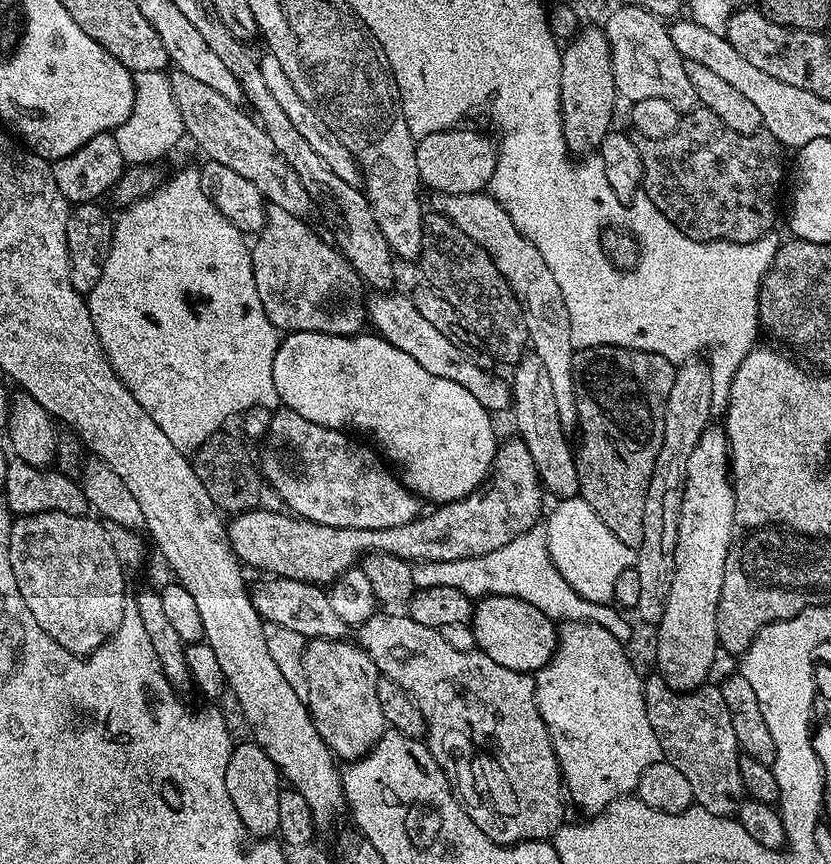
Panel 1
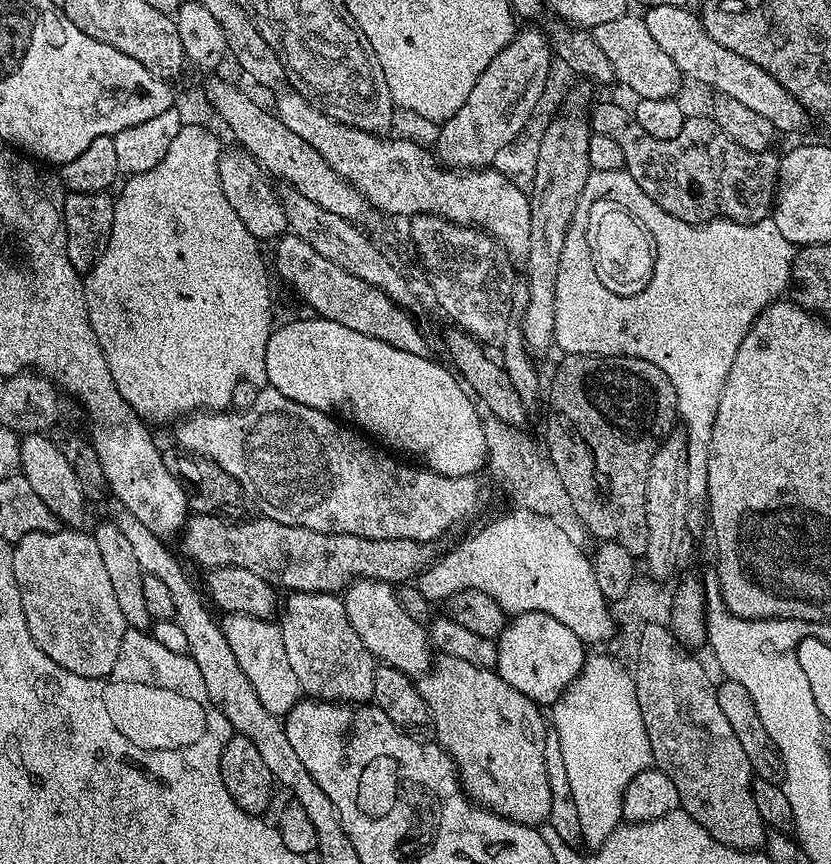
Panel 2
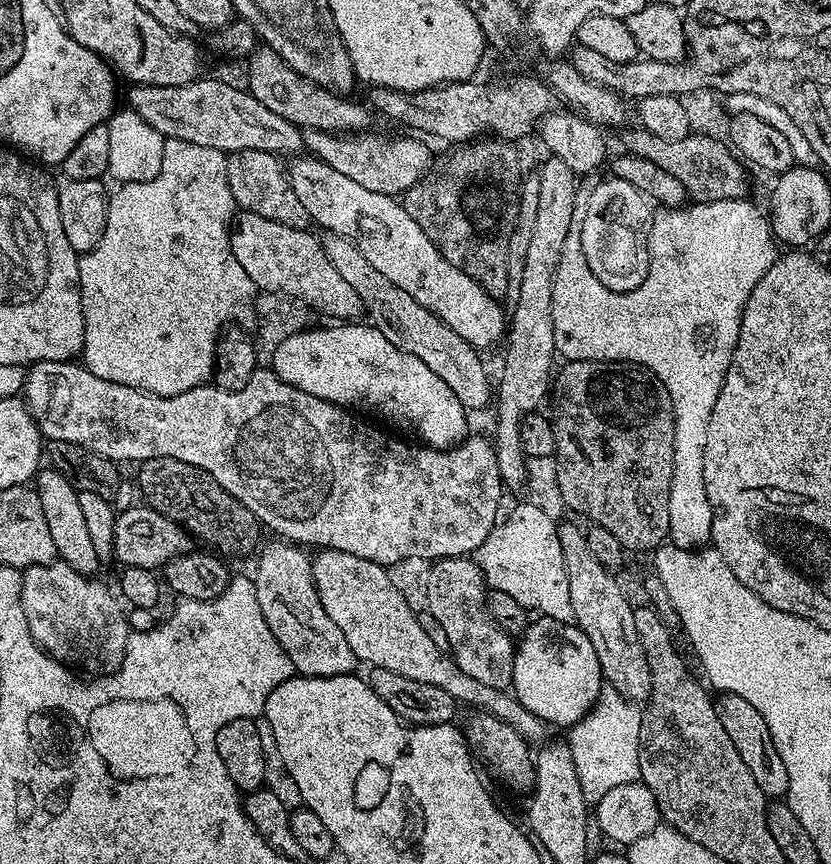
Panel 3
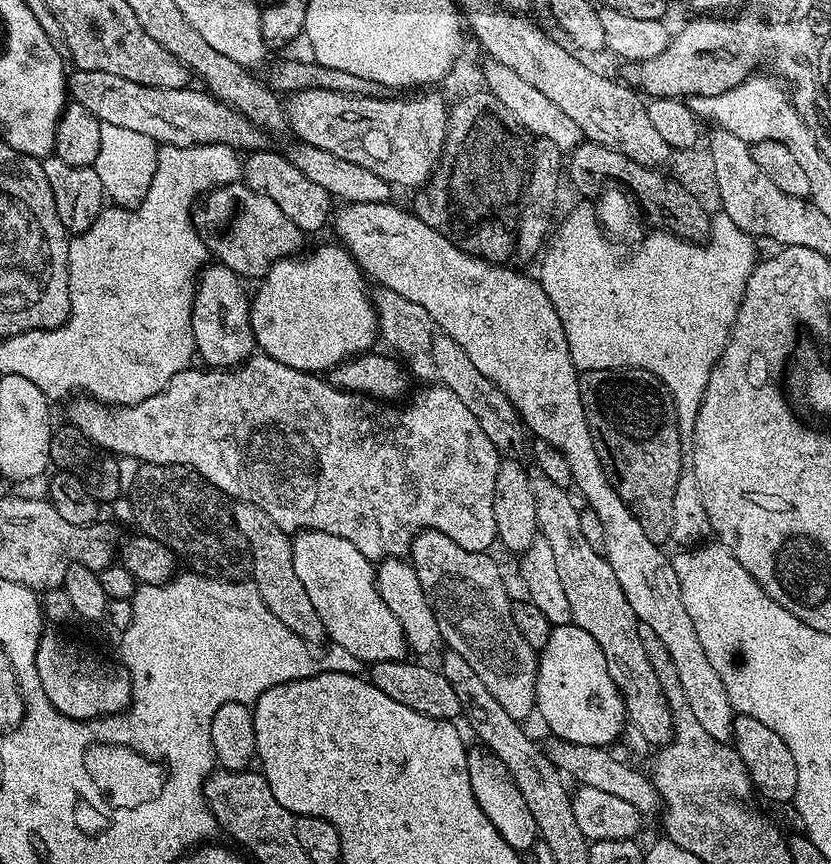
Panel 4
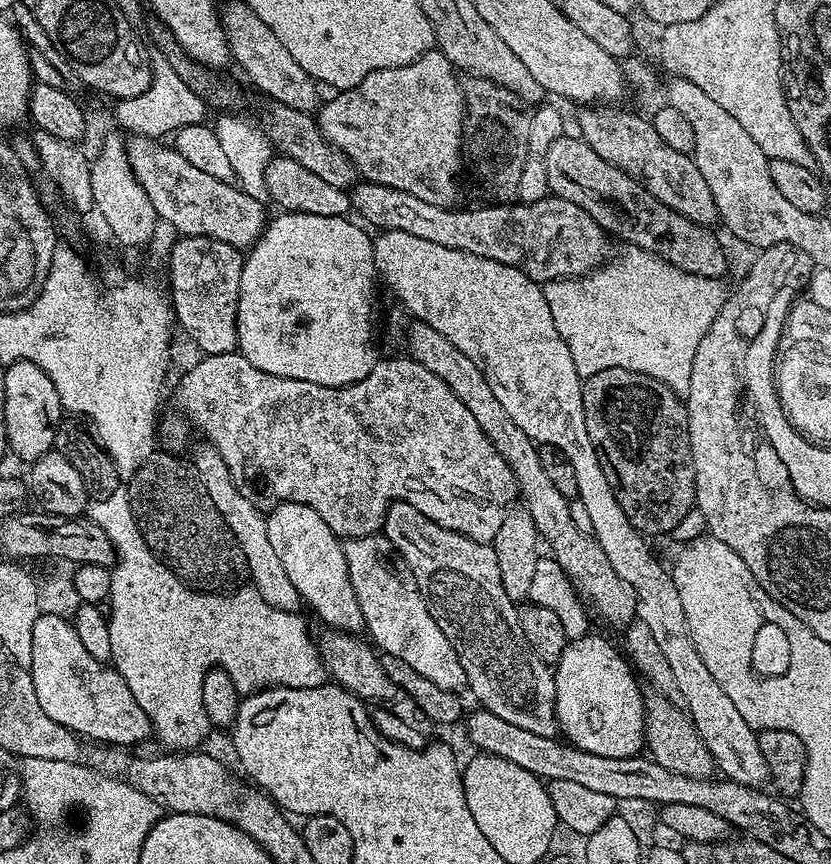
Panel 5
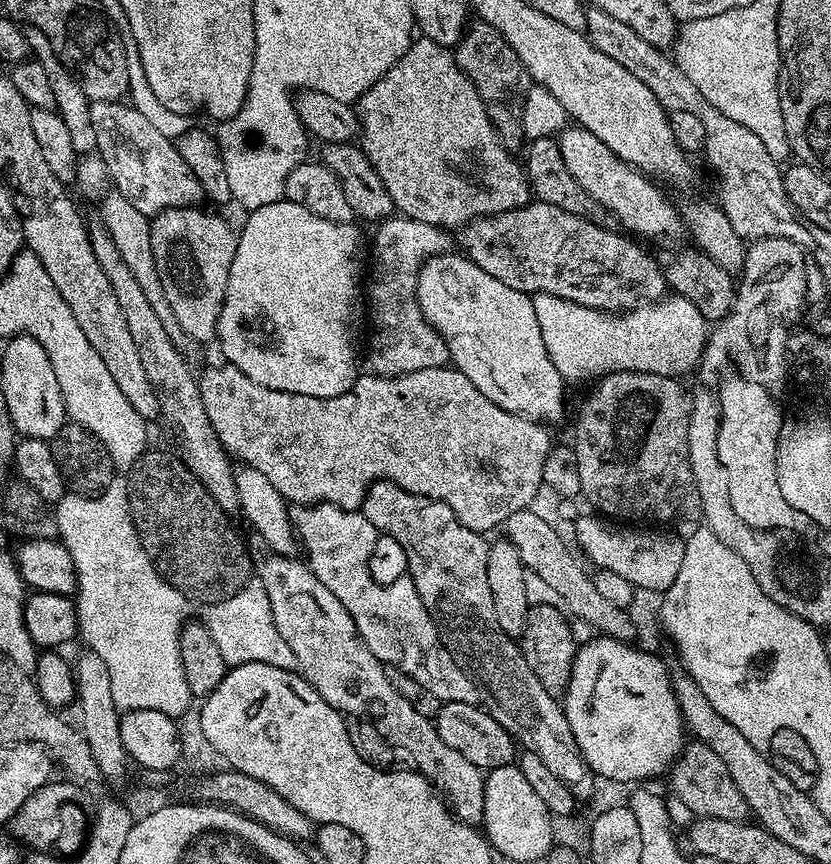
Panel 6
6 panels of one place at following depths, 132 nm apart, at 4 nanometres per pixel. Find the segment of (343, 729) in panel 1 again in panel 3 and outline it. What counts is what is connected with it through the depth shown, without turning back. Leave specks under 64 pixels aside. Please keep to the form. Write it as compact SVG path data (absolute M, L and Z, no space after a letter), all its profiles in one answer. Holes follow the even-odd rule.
M272 538L259 549L260 561L256 564L254 579L256 581L256 597L258 606L262 606L262 614L266 618L266 626L270 626L270 634L278 638L278 646L286 650L293 669L302 676L346 676L357 671L358 661L354 650L350 650L350 642L342 635L342 630L334 626L330 614L322 610L322 602L318 598L318 590L312 577L312 556L303 547L297 546L283 538Z

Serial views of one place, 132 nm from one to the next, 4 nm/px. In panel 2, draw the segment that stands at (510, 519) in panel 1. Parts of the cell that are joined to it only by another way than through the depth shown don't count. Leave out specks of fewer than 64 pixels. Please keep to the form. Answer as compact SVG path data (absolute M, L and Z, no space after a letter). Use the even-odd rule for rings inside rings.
M210 514L189 515L179 537L180 544L184 547L183 555L188 555L194 563L201 564L204 570L242 566L242 570L251 570L253 574L258 574L258 578L266 578L266 582L280 590L288 588L292 592L333 594L343 593L353 580L381 580L393 586L404 586L415 581L421 572L425 572L438 559L435 543L423 544L410 538L362 538L354 534L306 530L302 526L286 526L286 522L274 522L266 515L261 515L260 520L248 519Z

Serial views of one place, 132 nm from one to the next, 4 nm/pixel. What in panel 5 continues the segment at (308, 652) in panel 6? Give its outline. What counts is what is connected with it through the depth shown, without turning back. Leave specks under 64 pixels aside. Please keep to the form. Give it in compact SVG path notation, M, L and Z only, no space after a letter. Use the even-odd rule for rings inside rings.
M324 630L324 633L318 636L320 657L324 660L329 677L341 688L353 692L358 699L369 705L385 704L406 727L413 728L416 732L433 731L432 721L426 718L426 714L422 714L422 710L418 710L414 698L410 698L410 694L406 694L406 690L394 686L394 682L390 682L390 678L386 678L380 665L377 649L367 639L364 641L359 640L360 638L359 635L350 632L335 630Z

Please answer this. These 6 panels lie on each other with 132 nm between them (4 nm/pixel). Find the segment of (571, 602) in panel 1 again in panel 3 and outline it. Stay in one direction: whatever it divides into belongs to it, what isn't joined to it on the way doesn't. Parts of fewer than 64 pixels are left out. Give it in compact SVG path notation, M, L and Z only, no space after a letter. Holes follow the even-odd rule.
M523 502L513 510L509 520L501 519L497 523L486 542L478 546L474 559L491 591L510 594L510 598L527 608L529 613L571 624L574 606L570 606L570 582L566 576L566 558L562 556L557 527L553 517L538 506Z

